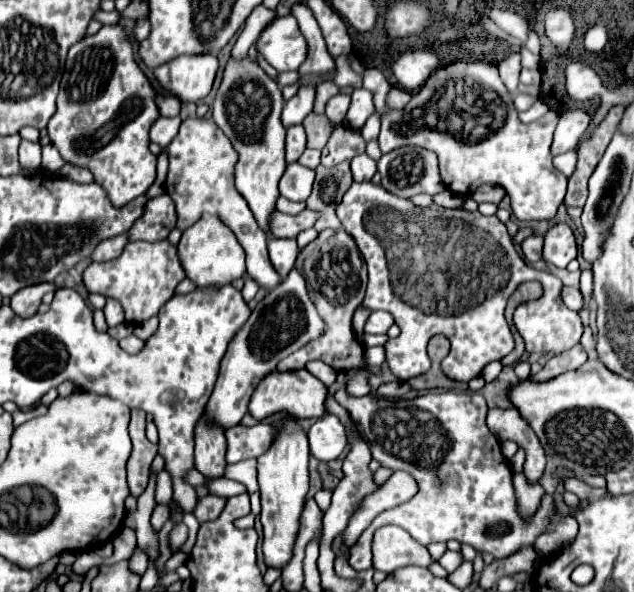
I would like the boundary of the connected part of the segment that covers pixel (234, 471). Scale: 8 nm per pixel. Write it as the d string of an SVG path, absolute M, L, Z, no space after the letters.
M249 459L249 461L241 461L241 463L235 463L235 465L227 465L227 471L223 477L231 477L239 483L243 483L249 493L251 491L259 490L258 480L257 480L257 469L255 469L257 461L255 459Z

